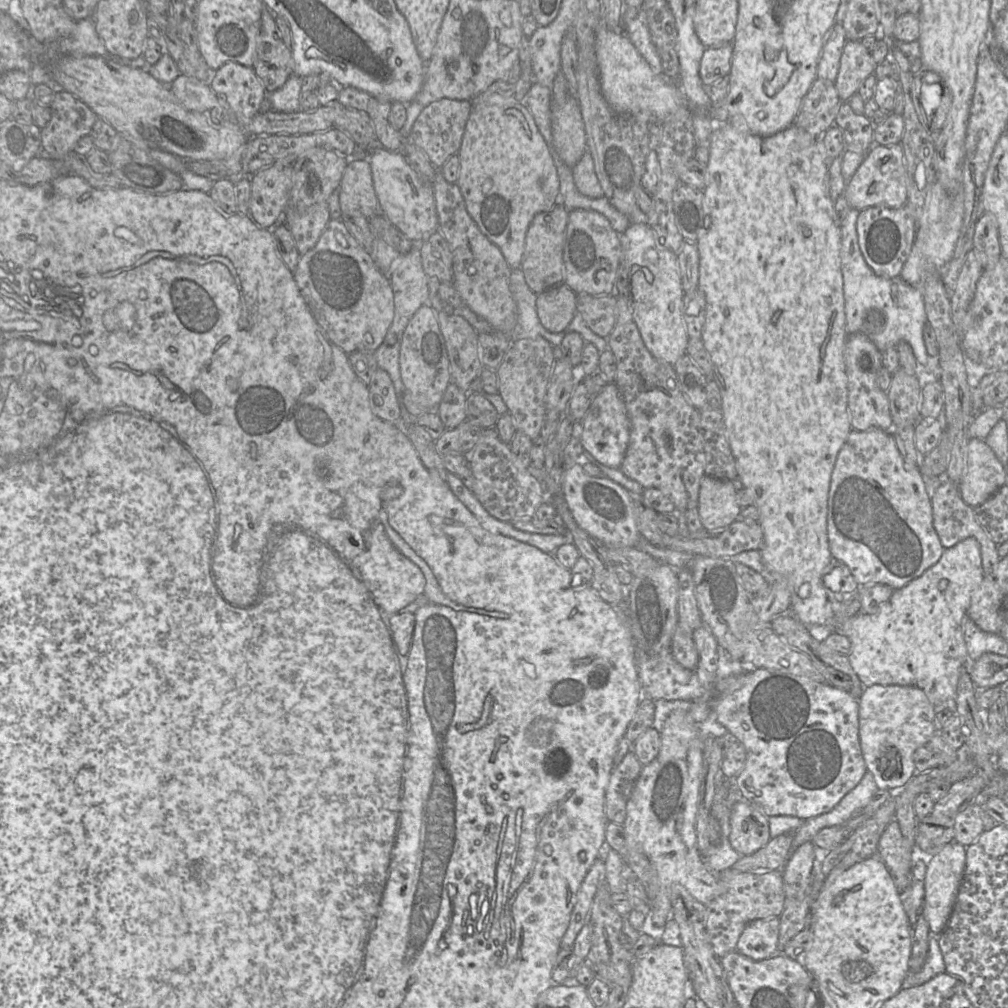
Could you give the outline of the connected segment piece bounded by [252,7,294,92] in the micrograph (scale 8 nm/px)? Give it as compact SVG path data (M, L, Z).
M268 7L262 9L252 68L267 92L277 90L293 75L294 60L291 49L280 37L273 12Z

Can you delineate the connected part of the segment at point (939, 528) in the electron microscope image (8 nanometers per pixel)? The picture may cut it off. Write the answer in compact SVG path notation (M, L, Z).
M944 478L931 498L933 526L944 549L950 548L968 537L975 538L980 544L984 577L991 574L1000 561L998 545L978 523L974 508L967 505L961 498L958 484Z

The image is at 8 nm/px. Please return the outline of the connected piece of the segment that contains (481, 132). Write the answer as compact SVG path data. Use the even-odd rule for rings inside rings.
M492 95L472 105L457 155L460 169L456 184L468 213L481 232L499 247L511 269L521 268L526 234L533 218L540 212L551 210L558 203L560 195L560 180L554 159L532 114L521 103L499 95Z

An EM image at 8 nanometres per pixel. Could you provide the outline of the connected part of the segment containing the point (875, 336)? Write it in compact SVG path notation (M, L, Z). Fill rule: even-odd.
M850 209L840 224L841 230L841 271L847 334L866 335L882 353L904 341L908 343L920 366L926 366L929 355L923 340L923 329L928 320L921 291L900 277L884 278L876 275L866 263L858 244L856 221L859 210Z

